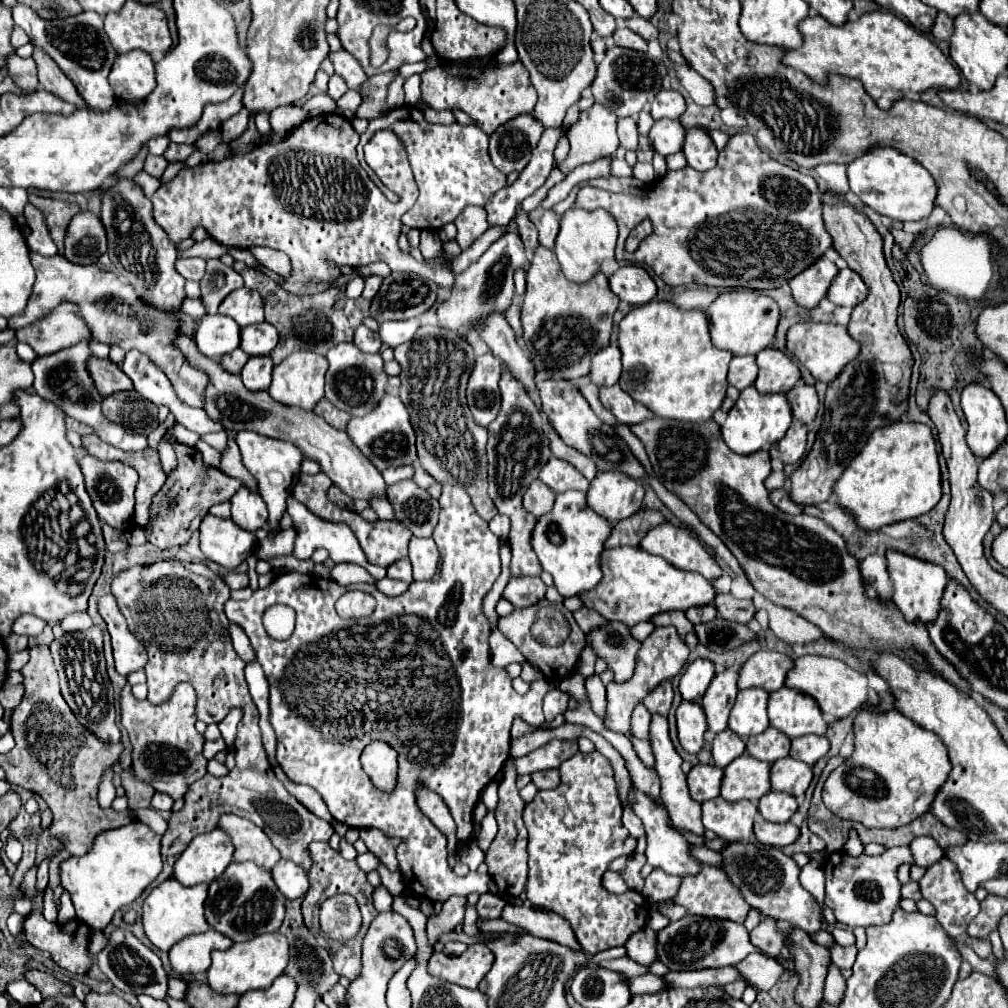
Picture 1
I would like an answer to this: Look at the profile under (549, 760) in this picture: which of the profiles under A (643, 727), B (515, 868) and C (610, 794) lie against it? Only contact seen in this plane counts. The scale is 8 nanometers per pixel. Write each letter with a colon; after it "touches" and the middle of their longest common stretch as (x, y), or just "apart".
A: apart
B: touches (515, 766)
C: touches (567, 759)

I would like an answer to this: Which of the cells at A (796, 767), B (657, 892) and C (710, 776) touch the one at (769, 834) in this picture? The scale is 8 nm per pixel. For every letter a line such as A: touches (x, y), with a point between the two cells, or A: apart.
A: apart
B: apart
C: apart

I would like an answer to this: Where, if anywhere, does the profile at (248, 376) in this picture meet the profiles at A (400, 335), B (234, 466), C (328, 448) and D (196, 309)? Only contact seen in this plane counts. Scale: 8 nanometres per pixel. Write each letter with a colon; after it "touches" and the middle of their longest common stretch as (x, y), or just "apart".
A: apart
B: apart
C: touches (247, 387)
D: apart

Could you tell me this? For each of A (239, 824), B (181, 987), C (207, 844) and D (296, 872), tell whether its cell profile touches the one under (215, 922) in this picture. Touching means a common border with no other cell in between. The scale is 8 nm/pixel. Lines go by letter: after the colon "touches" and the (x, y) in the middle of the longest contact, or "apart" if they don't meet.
A: touches (254, 862)
B: apart
C: touches (221, 873)
D: touches (277, 886)

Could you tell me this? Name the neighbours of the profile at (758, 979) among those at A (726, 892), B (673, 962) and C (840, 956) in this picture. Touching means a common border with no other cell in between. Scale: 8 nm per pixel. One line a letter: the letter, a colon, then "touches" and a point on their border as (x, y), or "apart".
A: apart
B: touches (746, 956)
C: apart

